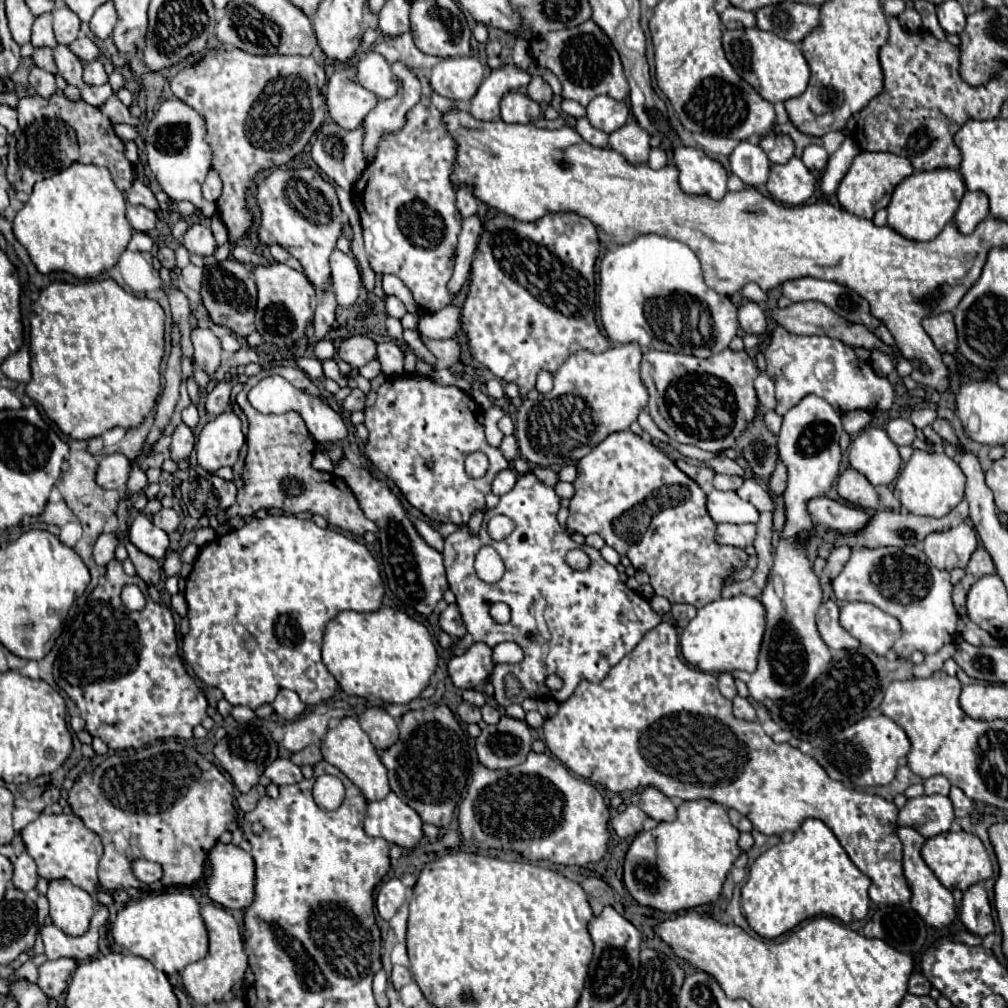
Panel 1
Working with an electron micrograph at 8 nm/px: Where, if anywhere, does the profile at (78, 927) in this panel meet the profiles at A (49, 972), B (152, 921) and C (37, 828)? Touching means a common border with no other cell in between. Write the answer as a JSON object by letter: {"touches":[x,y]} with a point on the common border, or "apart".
{"A":"apart","B":"apart","C":{"touches":[73,884]}}

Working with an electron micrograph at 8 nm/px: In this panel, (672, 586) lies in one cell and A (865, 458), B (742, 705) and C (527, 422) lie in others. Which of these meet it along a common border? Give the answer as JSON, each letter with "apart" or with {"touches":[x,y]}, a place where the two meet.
{"A":"apart","B":"apart","C":{"touches":[601,442]}}

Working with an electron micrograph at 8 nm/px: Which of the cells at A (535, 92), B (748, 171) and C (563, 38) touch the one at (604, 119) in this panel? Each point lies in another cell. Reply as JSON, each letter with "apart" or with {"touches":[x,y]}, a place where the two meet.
{"A":"apart","B":"apart","C":{"touches":[608,96]}}

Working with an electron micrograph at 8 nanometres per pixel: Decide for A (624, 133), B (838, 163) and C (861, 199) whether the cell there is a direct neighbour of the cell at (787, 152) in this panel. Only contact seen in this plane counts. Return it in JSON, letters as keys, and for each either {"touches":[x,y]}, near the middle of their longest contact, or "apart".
{"A":"apart","B":"apart","C":"apart"}

